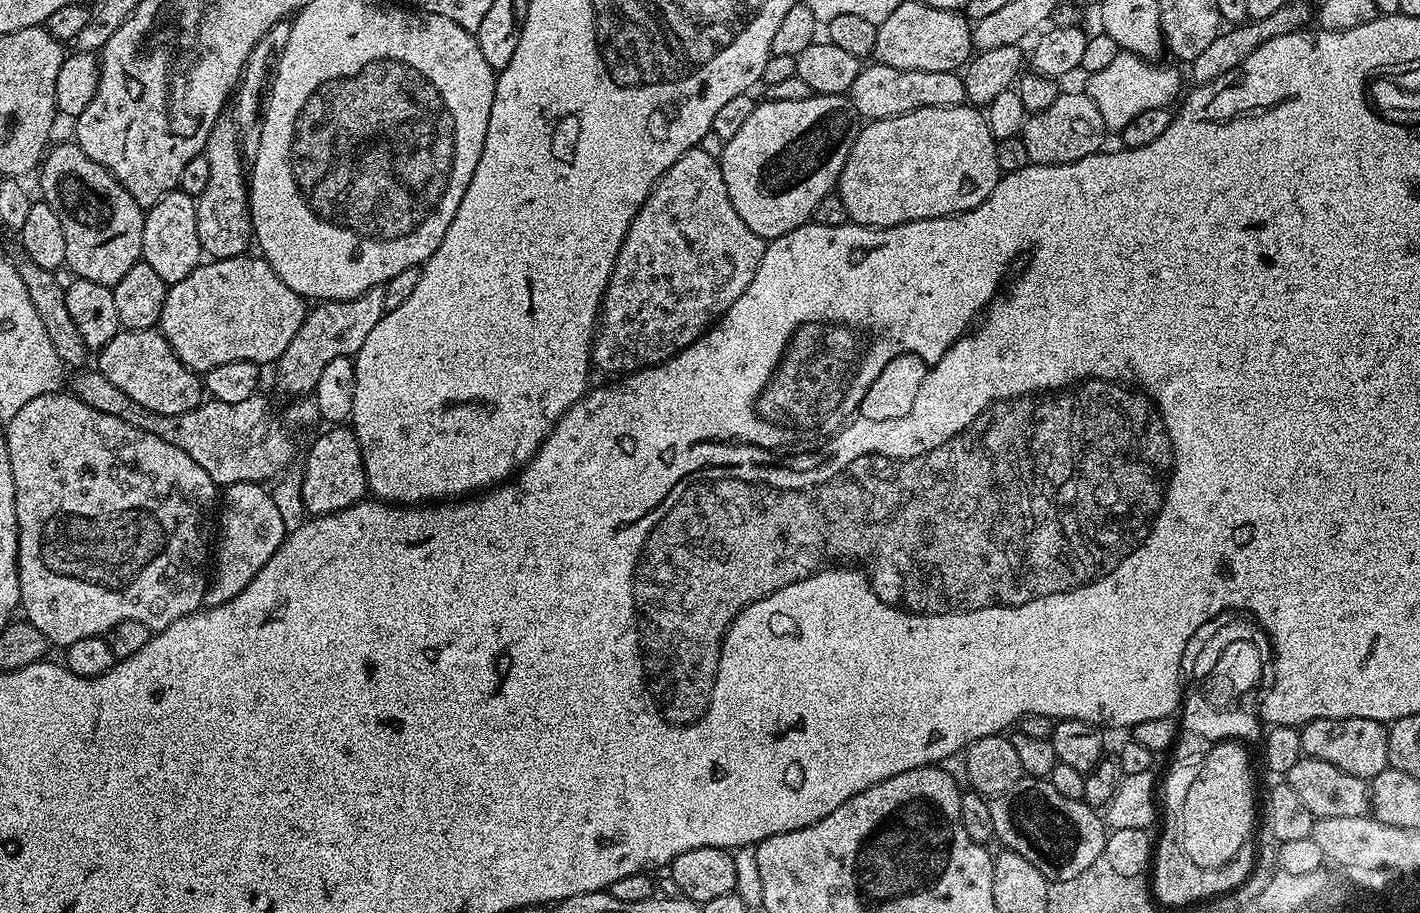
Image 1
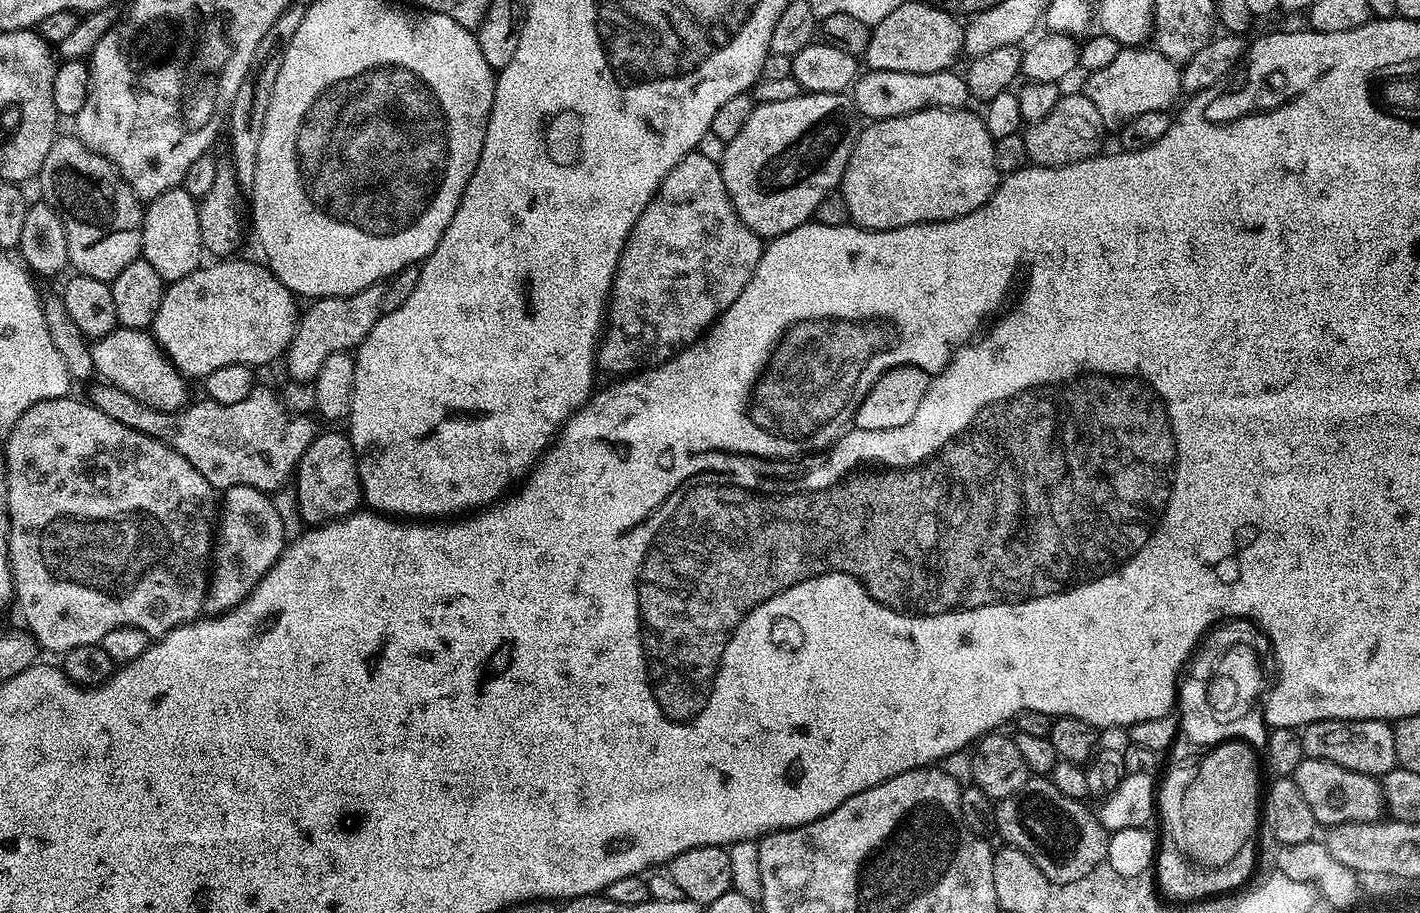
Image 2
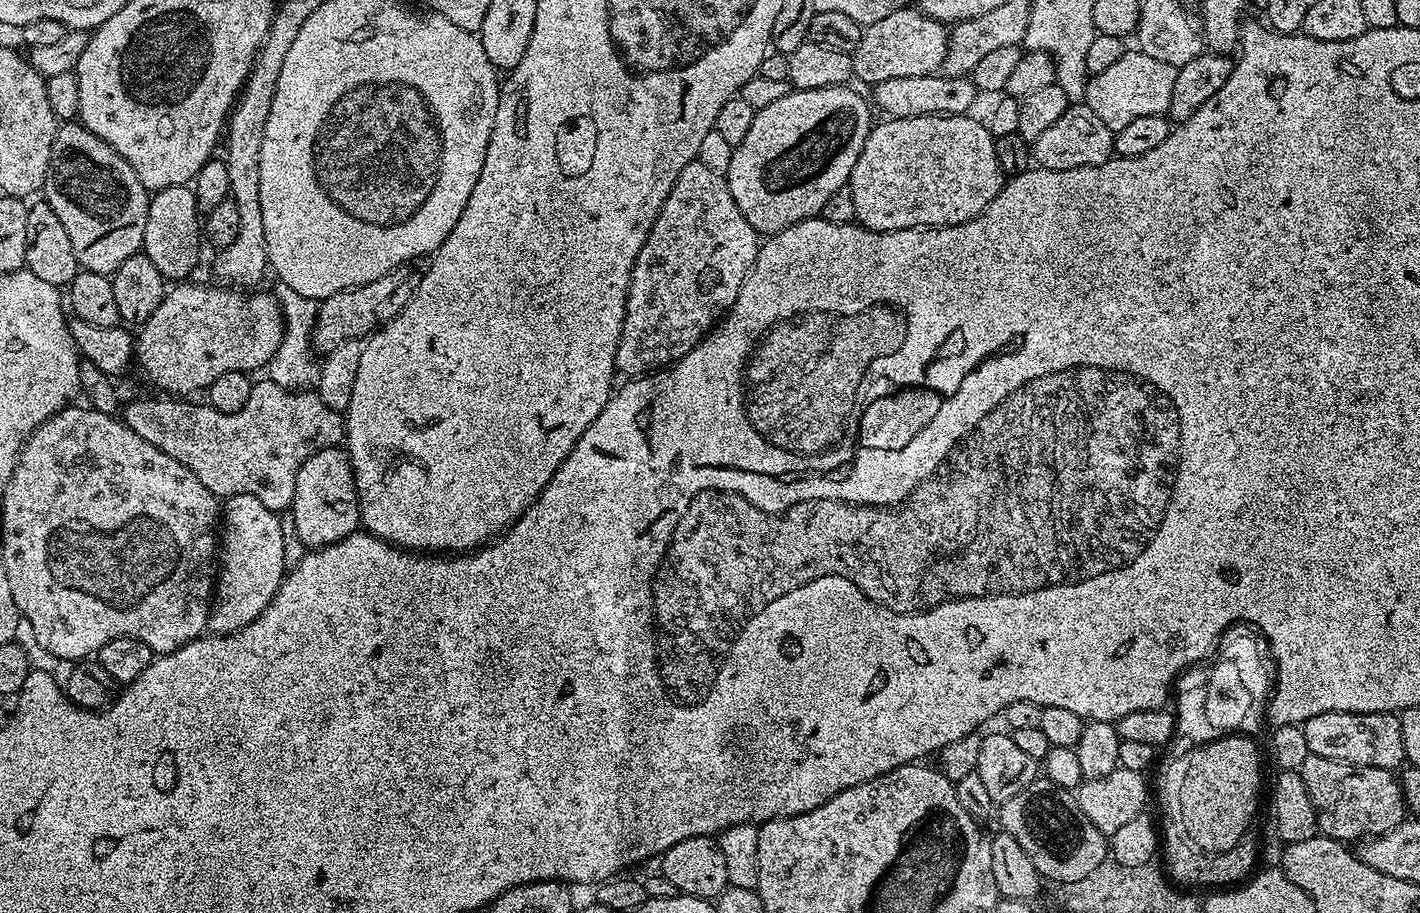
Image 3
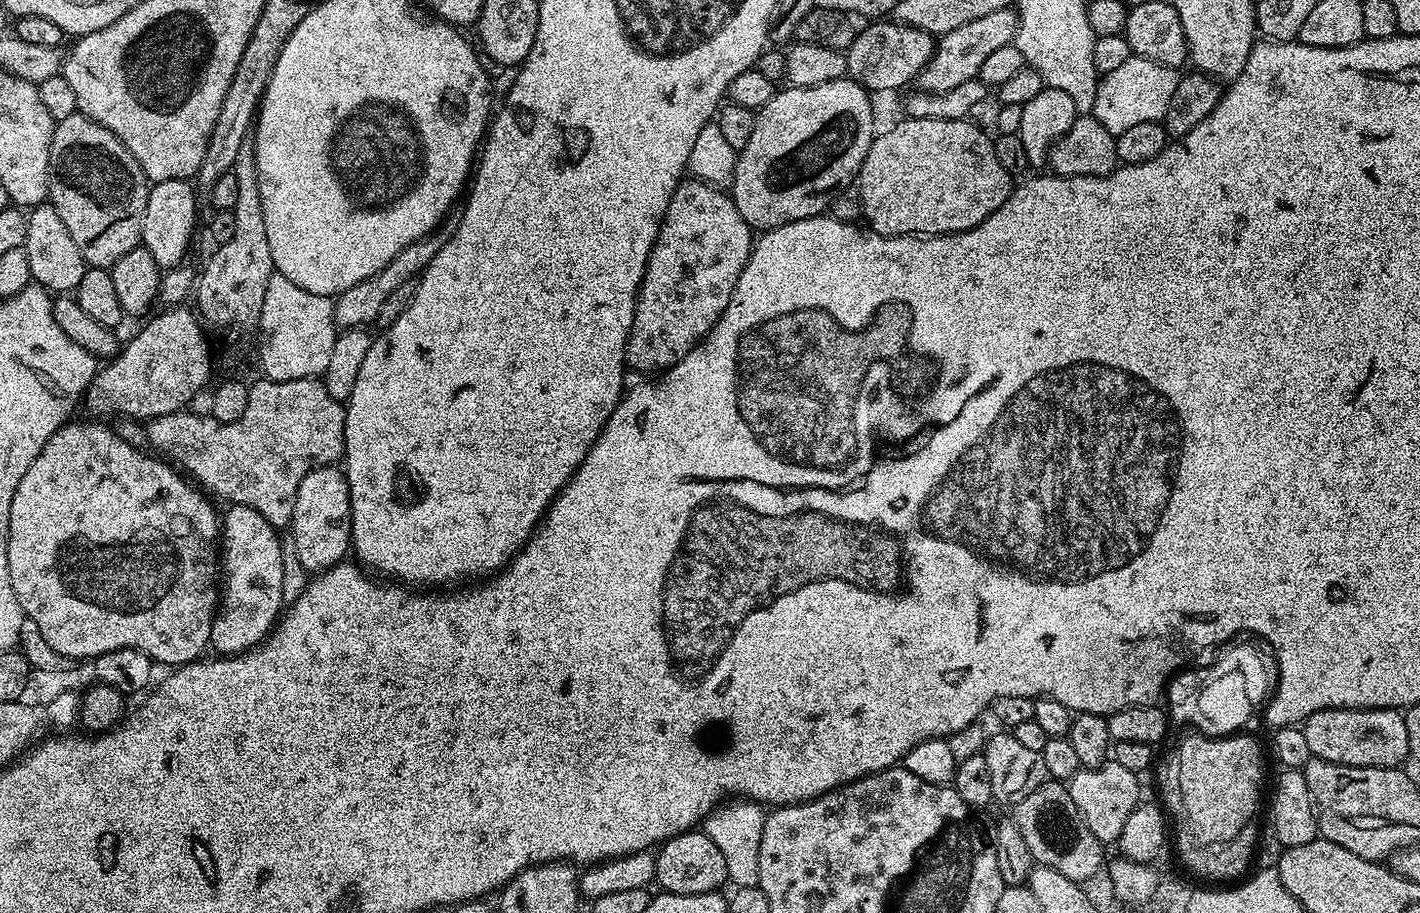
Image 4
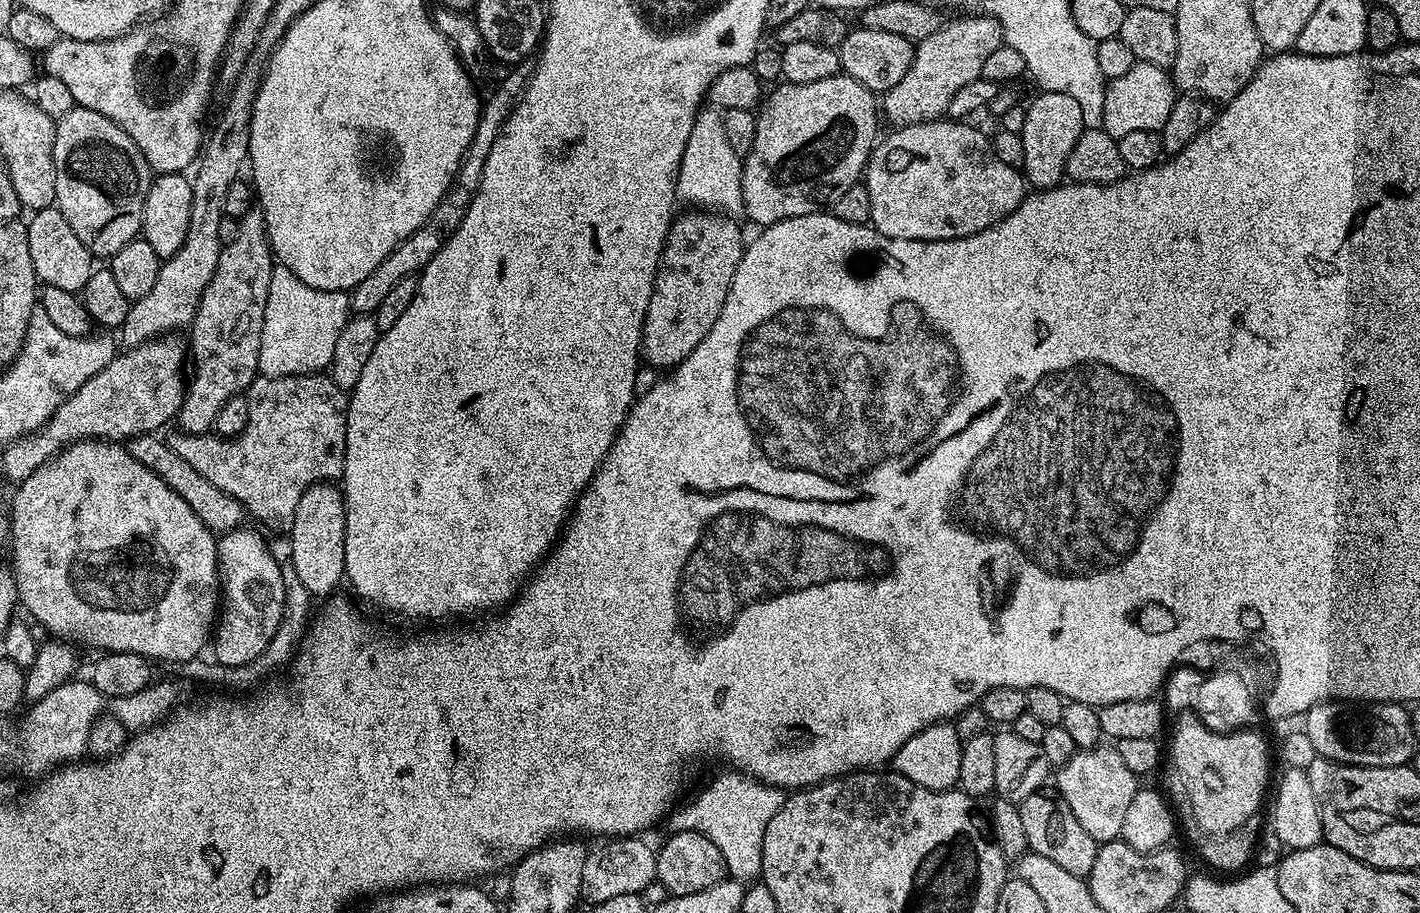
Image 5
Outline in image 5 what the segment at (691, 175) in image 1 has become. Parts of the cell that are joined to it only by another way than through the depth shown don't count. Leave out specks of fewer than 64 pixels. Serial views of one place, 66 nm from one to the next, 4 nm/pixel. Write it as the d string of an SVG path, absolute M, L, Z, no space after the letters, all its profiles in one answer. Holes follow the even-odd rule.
M688 210L685 216L677 215L673 219L656 271L656 288L652 291L644 319L640 350L645 365L653 364L663 370L675 368L696 349L706 334L710 334L710 326L718 322L718 314L722 314L722 302L726 302L726 294L732 289L734 270L738 270L738 262L742 262L746 247L745 237L740 237L740 228L732 220L735 219L715 210Z

